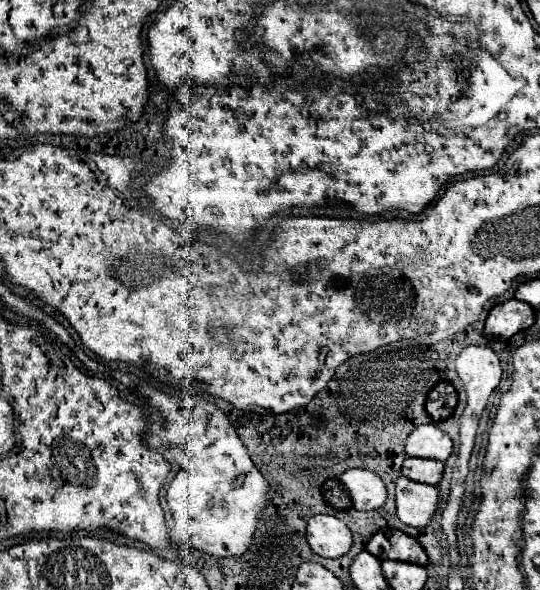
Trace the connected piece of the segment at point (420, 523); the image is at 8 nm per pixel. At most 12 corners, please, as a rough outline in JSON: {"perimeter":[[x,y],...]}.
{"perimeter":[[405,477],[395,481],[397,517],[425,527],[439,489]]}

